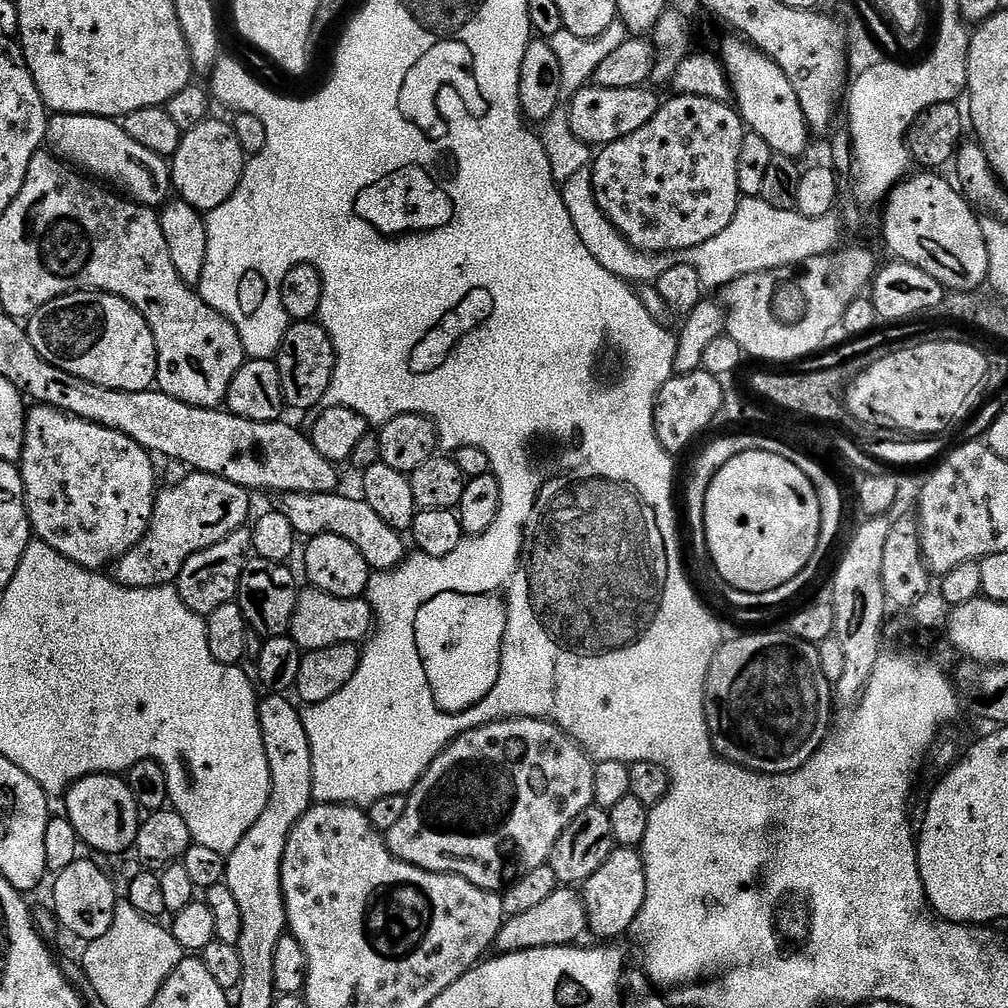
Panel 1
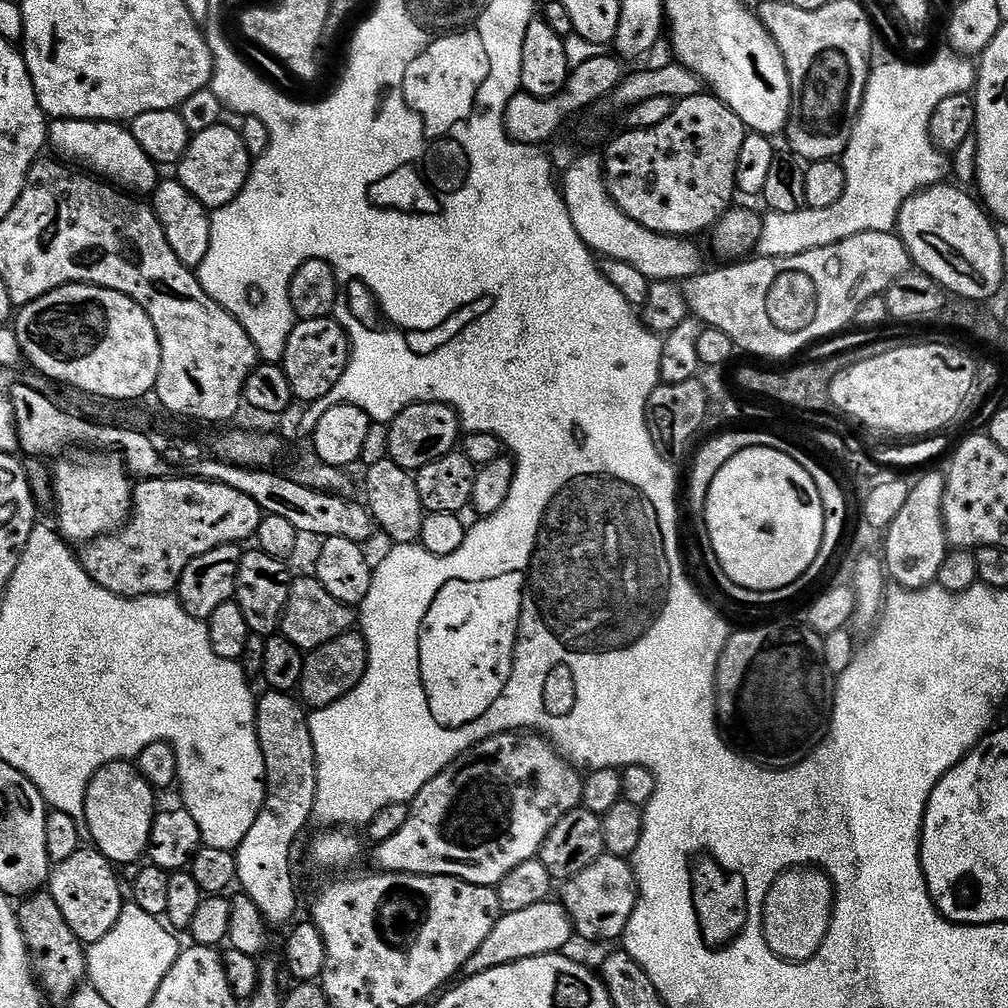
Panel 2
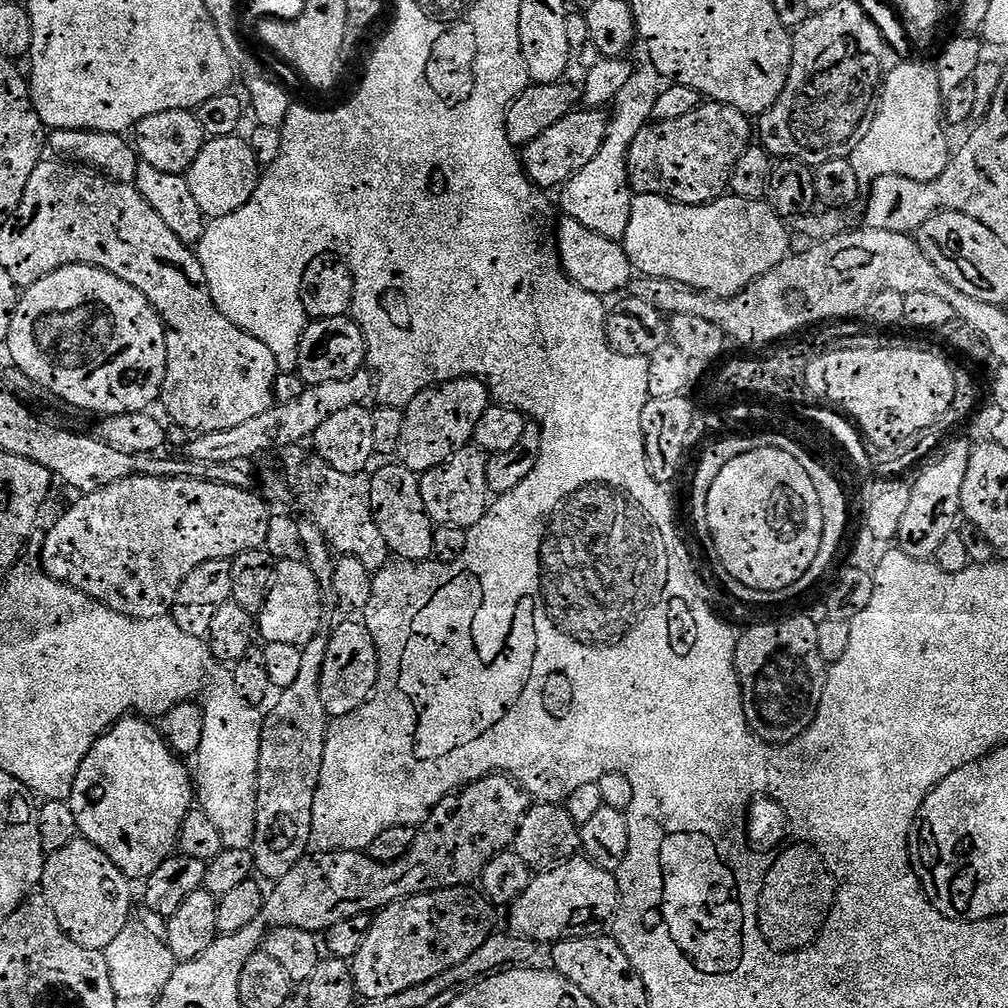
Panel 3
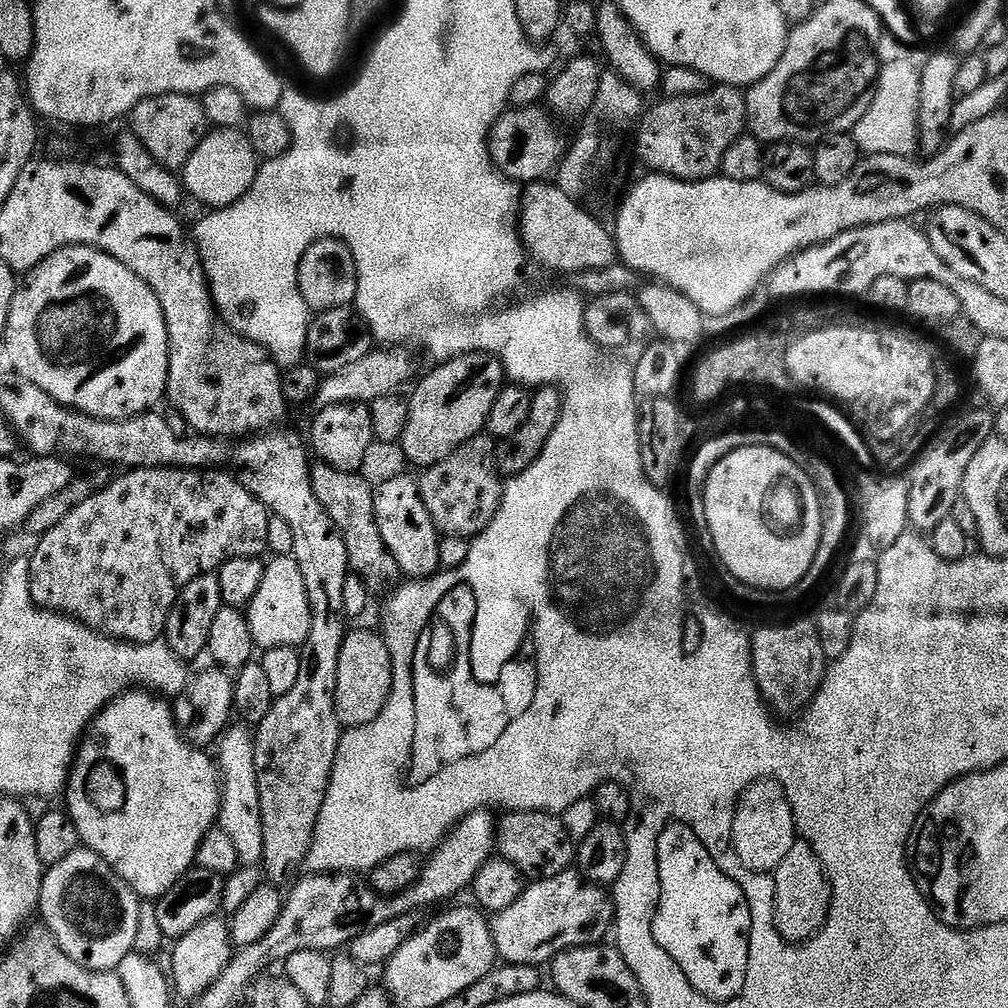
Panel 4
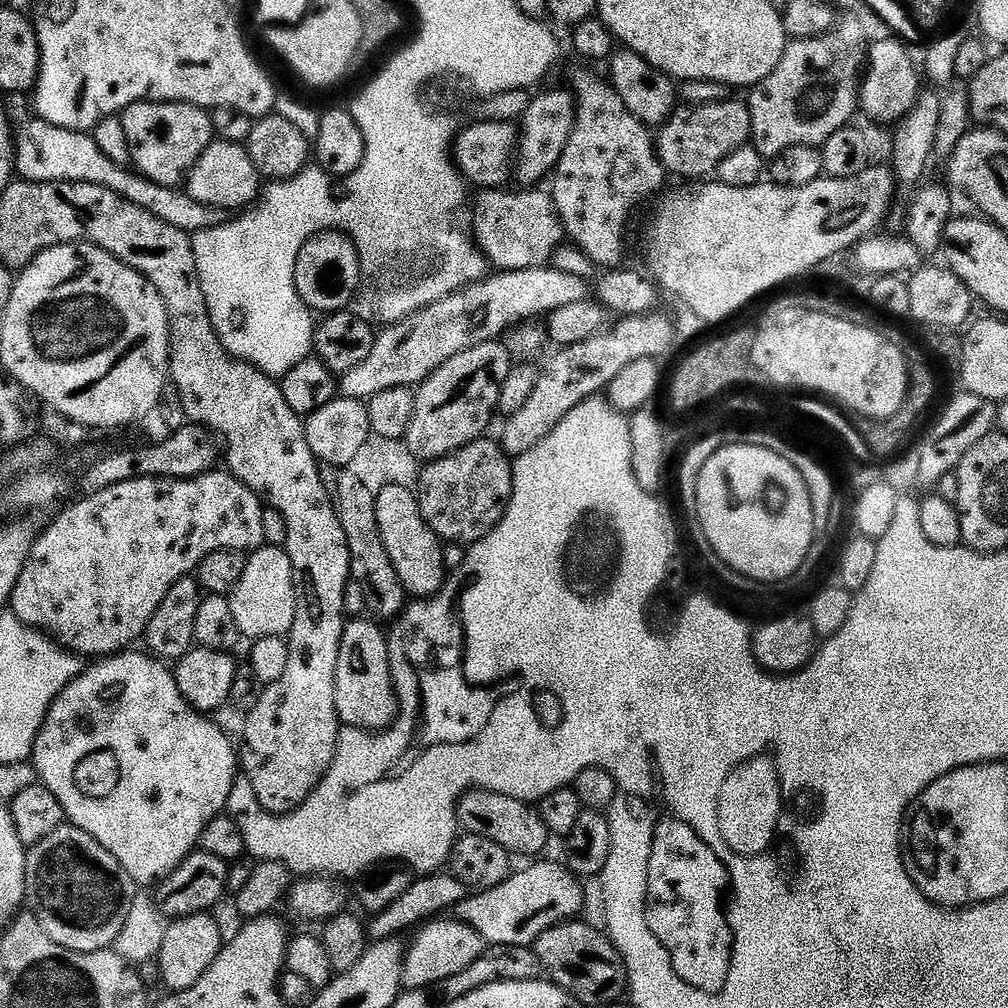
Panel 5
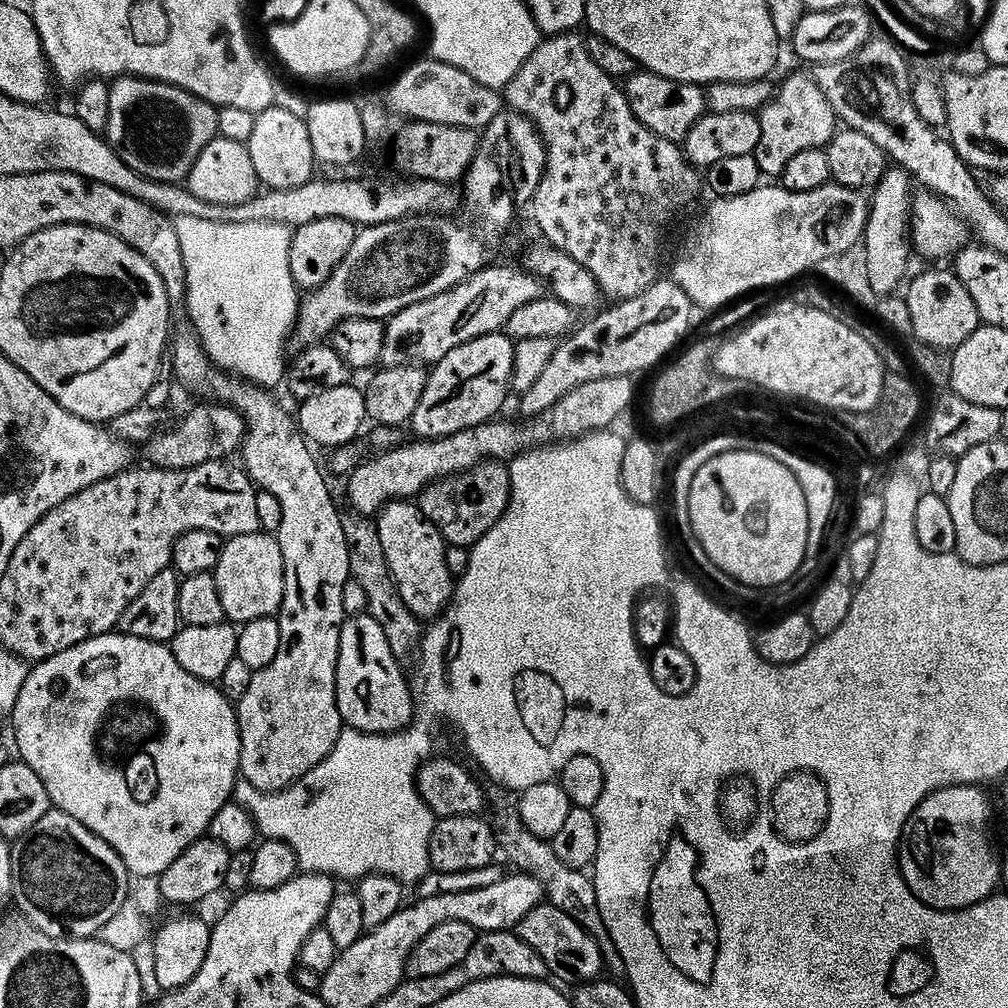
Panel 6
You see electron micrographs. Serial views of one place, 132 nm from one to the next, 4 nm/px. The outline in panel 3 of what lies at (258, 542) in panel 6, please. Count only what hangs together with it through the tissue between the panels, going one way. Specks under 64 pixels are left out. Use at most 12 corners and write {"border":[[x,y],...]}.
{"border":[[303,559],[279,561],[258,613],[264,644],[321,635],[324,596]]}

